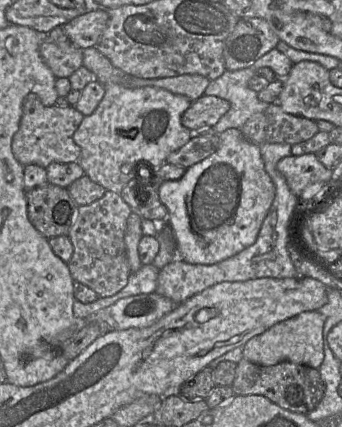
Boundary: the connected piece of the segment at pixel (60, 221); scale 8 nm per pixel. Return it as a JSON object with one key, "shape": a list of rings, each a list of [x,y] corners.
{"shape":[[[45,183],[26,189],[30,223],[47,239],[67,235],[75,220],[78,205],[67,188]]]}

